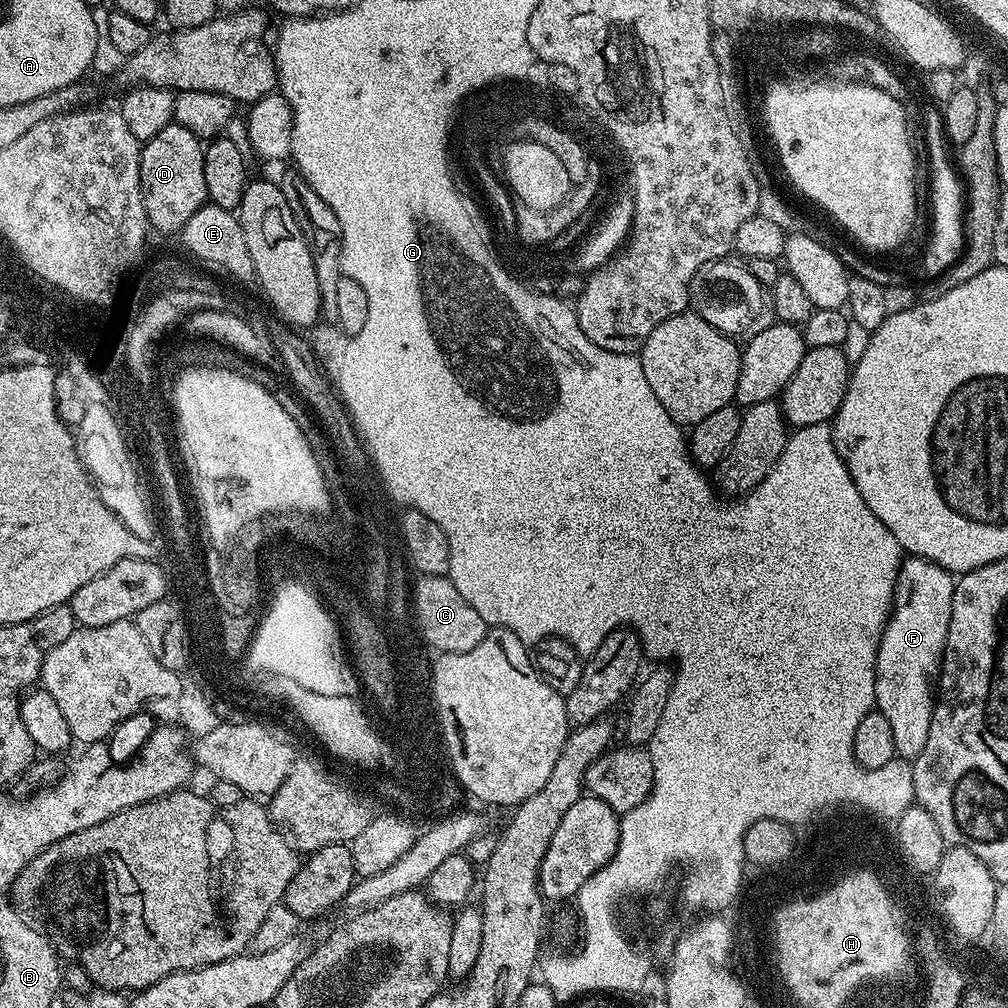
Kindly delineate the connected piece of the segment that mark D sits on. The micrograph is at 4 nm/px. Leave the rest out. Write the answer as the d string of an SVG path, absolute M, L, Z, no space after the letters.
M175 122L168 124L166 130L154 134L154 138L143 141L140 149L140 189L142 190L142 202L146 206L148 223L153 229L160 232L174 232L180 234L186 222L204 204L209 203L206 190L206 170L204 169L205 145L201 137L194 135L186 126Z

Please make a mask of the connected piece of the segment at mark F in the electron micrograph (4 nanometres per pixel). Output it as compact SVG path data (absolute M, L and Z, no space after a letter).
M908 556L900 565L896 589L892 591L892 610L888 614L888 621L876 651L875 707L890 721L897 757L905 756L905 761L908 762L922 754L922 746L926 746L926 738L930 738L930 718L936 709L940 664L944 660L955 589L953 573L934 562L923 560L921 556Z

